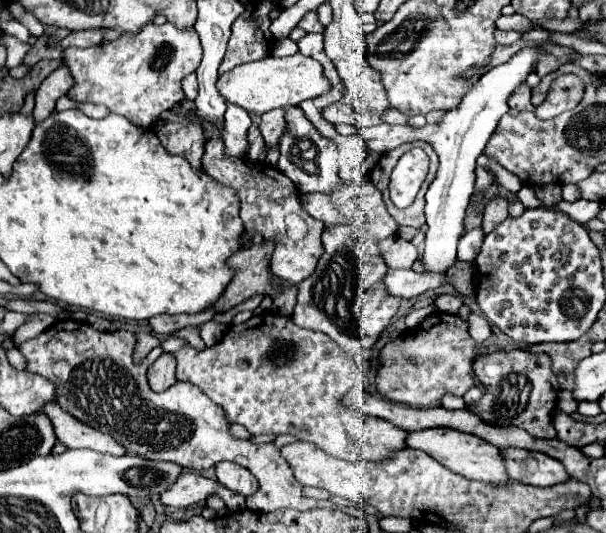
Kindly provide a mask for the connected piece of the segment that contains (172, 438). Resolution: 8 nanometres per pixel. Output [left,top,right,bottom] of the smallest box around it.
[20,319,334,513]

